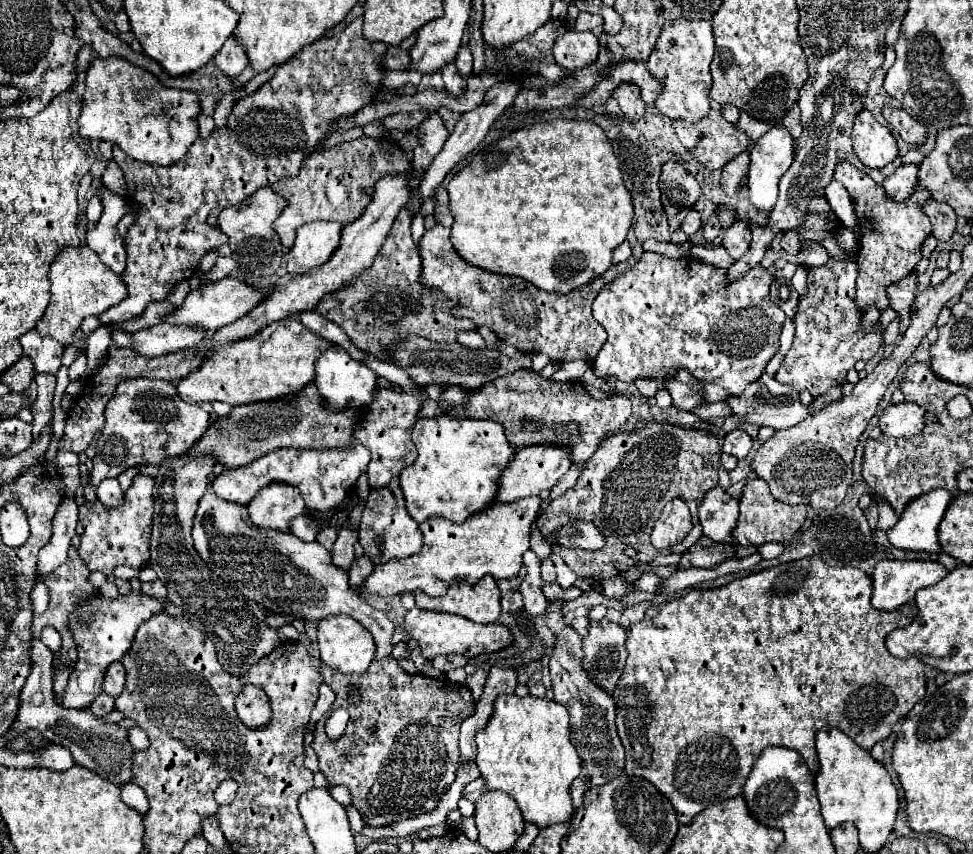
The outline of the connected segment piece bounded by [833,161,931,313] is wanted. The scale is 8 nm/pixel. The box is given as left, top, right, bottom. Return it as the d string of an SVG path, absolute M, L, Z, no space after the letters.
M839 161L835 167L837 179L851 195L857 223L861 229L859 235L859 281L855 305L863 313L869 307L877 307L879 311L891 307L887 297L887 287L901 281L903 277L913 273L913 267L921 261L921 245L931 235L931 223L925 215L923 207L931 199L931 193L923 185L915 185L915 191L905 201L891 199L885 189L875 183L867 173L859 171L855 165L847 161Z

